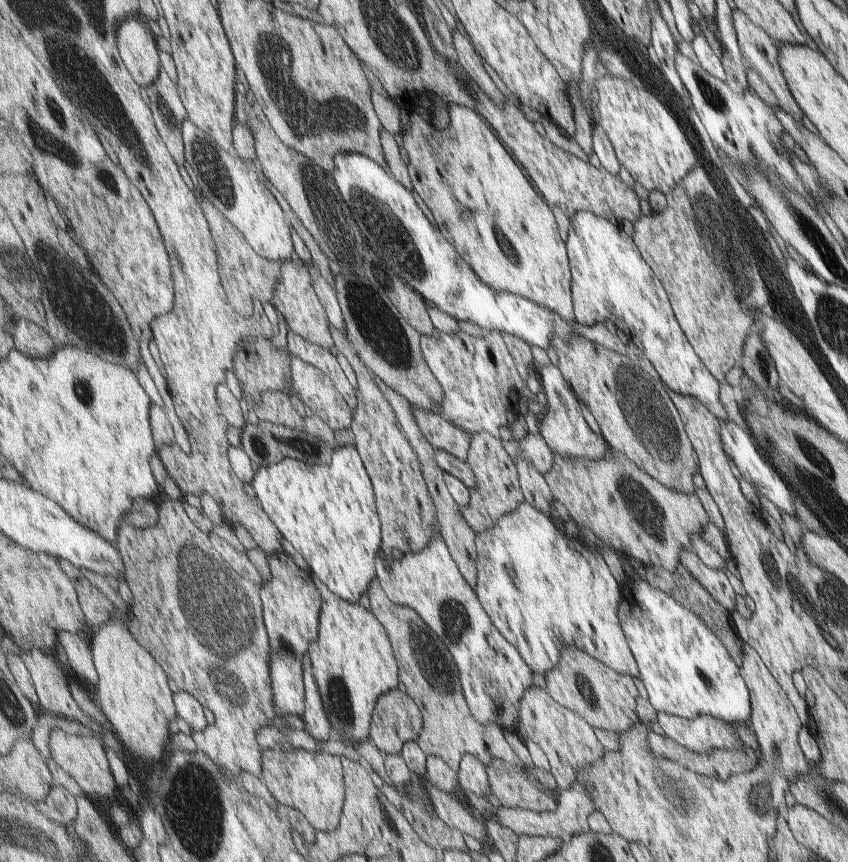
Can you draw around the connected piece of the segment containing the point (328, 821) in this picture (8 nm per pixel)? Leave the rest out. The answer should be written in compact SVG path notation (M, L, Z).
M265 749L262 781L275 800L301 812L317 830L337 830L342 823L346 801L346 774L342 757L323 751L307 752L304 749Z

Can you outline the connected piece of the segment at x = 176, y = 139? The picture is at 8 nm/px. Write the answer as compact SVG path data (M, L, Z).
M161 65L159 78L144 89L161 140L165 142L177 164L183 164L186 162L186 146L182 136L182 124L189 116L177 90L177 83L173 82L168 70Z

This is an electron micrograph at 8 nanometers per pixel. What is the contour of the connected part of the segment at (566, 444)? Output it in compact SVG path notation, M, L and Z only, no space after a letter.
M541 366L537 370L541 386L544 389L548 401L548 410L543 418L538 420L538 433L547 441L547 444L554 452L554 458L557 455L572 459L582 458L600 461L608 452L608 444L599 434L591 430L591 426L587 424L585 416L583 416L583 406L576 396L573 387L561 372L559 367Z

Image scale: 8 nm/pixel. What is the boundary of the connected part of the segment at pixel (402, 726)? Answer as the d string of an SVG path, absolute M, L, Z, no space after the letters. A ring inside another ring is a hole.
M399 688L378 700L370 738L385 756L401 755L409 741L419 742L423 729L424 716L419 705Z

